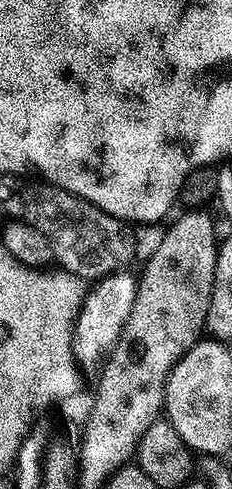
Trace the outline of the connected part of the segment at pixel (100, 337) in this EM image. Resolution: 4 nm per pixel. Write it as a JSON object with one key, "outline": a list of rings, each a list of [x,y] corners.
{"outline":[[[121,269],[95,280],[85,294],[72,334],[72,351],[76,354],[77,364],[85,372],[94,370],[96,366],[99,368],[109,352],[120,343],[128,318],[134,309],[137,284],[135,274],[132,276],[128,269]]]}

